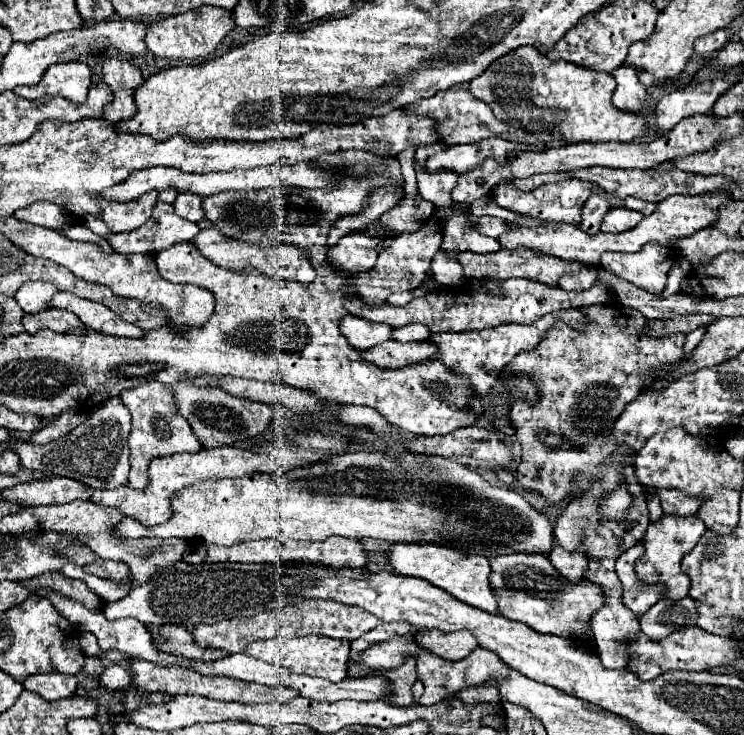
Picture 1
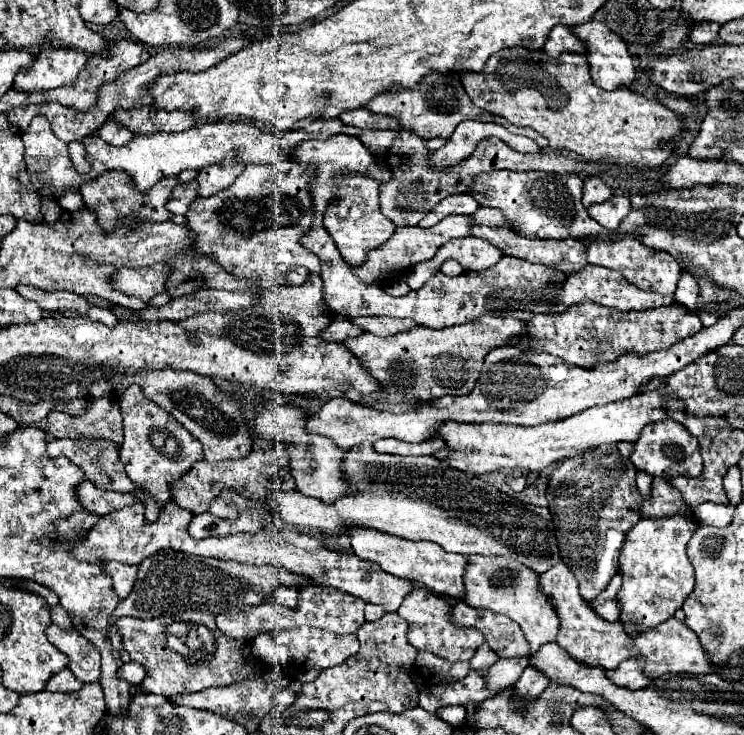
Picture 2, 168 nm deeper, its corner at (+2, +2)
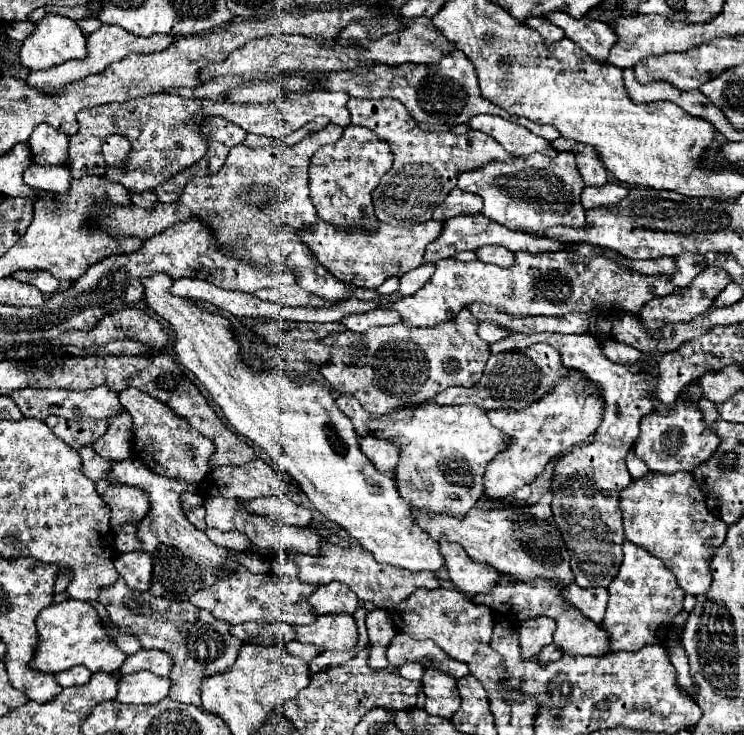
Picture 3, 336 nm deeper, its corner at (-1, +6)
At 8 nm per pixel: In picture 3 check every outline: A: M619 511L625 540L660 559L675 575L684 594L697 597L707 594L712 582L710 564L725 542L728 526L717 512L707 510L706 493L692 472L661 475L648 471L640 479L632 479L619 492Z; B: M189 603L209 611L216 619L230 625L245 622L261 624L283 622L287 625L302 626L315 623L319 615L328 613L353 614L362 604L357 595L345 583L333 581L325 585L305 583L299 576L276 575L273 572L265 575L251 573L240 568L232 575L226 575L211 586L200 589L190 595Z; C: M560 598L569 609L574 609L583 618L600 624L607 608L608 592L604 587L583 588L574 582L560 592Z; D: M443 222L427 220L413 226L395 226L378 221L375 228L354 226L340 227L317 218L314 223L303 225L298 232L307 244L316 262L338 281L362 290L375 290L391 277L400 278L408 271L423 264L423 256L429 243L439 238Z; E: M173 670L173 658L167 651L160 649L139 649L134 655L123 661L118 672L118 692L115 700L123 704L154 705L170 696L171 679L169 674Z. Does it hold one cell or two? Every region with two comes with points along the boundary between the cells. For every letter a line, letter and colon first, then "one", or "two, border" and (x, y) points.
A: one
B: two, border (318, 585), (308, 599), (317, 616)
C: one
D: one
E: two, border (120, 676), (139, 670), (149, 670), (159, 676), (167, 676)

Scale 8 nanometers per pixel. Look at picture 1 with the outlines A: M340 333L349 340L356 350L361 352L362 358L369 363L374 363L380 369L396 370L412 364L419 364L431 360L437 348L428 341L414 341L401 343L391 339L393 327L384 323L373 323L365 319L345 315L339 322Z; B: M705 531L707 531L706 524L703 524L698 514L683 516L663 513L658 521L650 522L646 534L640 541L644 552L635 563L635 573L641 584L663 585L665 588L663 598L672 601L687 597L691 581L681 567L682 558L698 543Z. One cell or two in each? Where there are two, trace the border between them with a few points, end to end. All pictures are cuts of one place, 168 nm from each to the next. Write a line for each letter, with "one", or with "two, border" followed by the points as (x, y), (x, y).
A: two, border (390, 339), (375, 344), (361, 352)
B: one

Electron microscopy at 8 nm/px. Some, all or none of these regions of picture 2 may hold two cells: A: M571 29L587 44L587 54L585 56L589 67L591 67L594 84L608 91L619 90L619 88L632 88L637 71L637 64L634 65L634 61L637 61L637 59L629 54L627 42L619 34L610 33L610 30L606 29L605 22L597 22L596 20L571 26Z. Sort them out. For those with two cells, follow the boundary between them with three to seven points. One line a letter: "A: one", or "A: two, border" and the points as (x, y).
A: one

